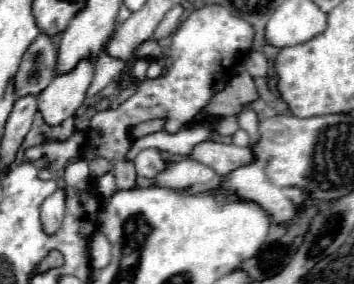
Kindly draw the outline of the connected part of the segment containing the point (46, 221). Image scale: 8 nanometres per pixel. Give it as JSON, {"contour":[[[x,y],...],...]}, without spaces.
{"contour":[[[58,189],[40,207],[40,221],[46,235],[54,235],[60,229],[64,221],[64,213],[66,213],[66,193]]]}

